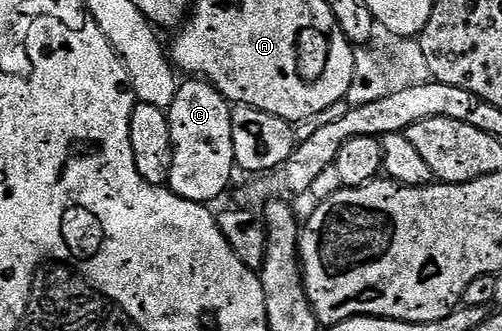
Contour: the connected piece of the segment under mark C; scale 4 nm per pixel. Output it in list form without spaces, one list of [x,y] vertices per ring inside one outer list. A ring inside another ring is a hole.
[[[190,77],[179,82],[176,97],[168,108],[172,129],[172,169],[168,186],[180,197],[210,205],[229,189],[230,178],[236,174],[231,108],[230,100],[205,79]]]

